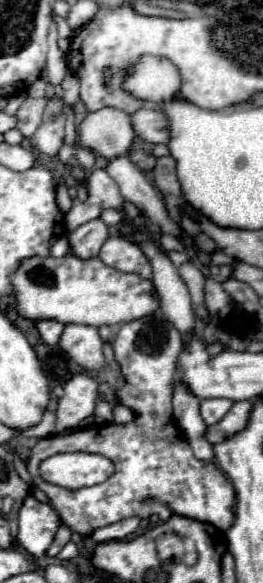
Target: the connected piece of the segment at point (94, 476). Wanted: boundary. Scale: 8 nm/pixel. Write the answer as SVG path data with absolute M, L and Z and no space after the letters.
M90 453L52 455L40 465L40 473L46 481L66 487L70 491L98 485L108 479L114 470L110 459Z

